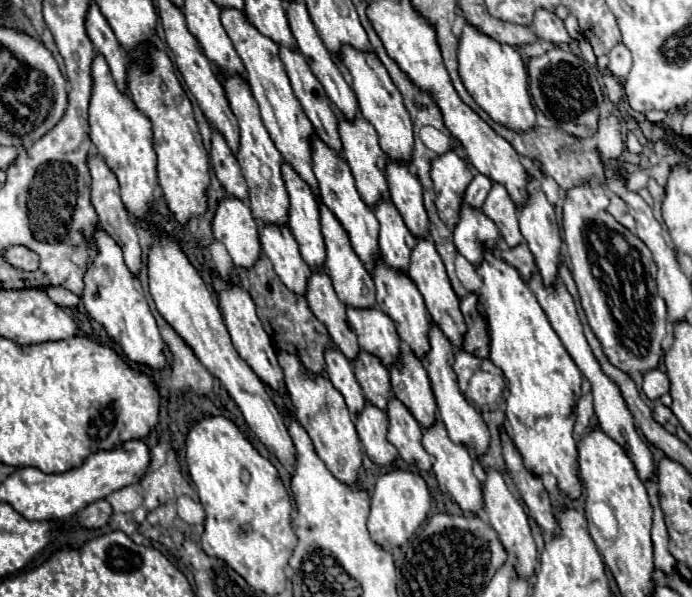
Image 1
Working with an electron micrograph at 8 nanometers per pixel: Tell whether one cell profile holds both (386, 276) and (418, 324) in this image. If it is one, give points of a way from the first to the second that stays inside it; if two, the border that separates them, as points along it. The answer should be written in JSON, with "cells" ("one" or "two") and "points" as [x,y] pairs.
{"cells":"one","points":[[407,304]]}

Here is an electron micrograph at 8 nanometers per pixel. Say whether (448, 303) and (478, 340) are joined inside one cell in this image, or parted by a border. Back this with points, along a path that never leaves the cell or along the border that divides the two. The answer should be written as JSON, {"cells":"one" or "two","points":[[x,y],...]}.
{"cells":"two","points":[[459,299],[459,307],[462,316],[464,317],[464,322],[466,325],[466,333],[464,334],[462,345],[460,348]]}

